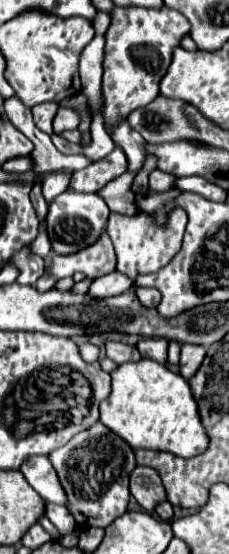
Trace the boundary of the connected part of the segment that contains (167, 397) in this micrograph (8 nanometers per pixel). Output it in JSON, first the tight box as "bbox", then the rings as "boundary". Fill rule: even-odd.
{"bbox":[100,359,210,457],"boundary":[[[150,359],[122,363],[110,375],[112,393],[100,405],[100,421],[128,441],[132,449],[168,451],[178,457],[196,457],[208,449],[210,437],[202,425],[192,389],[182,375]]]}

